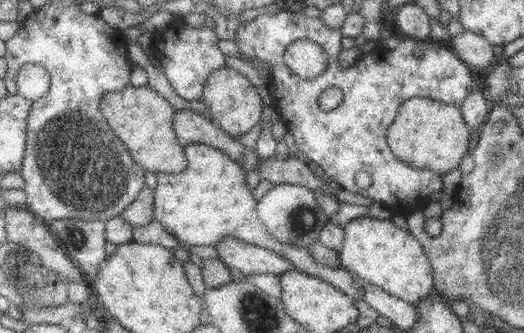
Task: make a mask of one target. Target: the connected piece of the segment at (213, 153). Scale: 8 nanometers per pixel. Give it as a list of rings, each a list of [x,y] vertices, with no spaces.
[[[205,143],[186,147],[189,169],[179,174],[161,173],[156,188],[155,219],[163,224],[169,233],[189,245],[216,245],[224,237],[238,237],[253,245],[273,249],[290,259],[299,269],[314,277],[322,278],[349,294],[355,302],[363,297],[363,287],[357,283],[347,268],[334,268],[321,263],[311,248],[283,243],[263,223],[259,215],[259,203],[255,190],[249,187],[248,171],[231,155]]]

